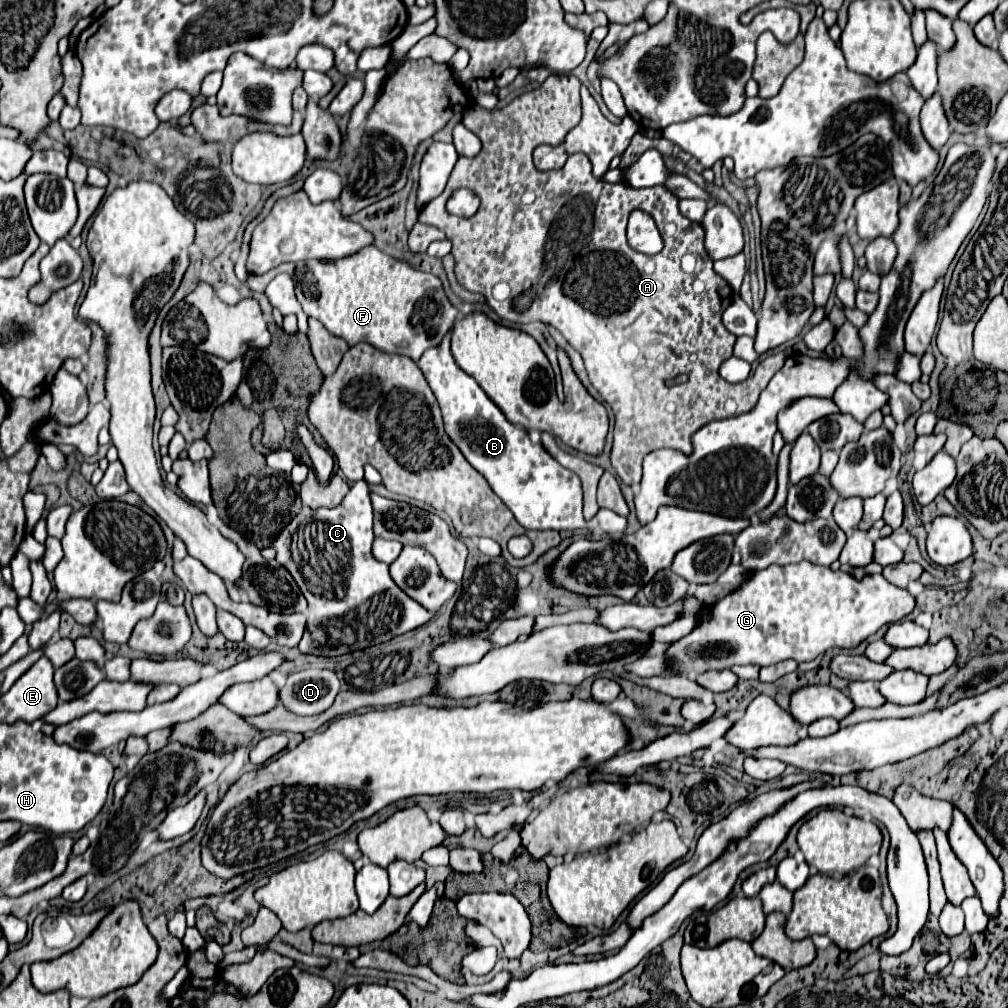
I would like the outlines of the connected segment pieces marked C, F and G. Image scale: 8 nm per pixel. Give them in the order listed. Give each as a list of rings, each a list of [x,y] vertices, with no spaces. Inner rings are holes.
[[[362,479],[350,483],[350,493],[334,509],[312,511],[304,507],[272,543],[278,551],[276,561],[290,569],[308,599],[308,627],[300,641],[302,653],[346,655],[368,645],[386,643],[432,617],[394,583],[390,567],[374,559],[372,541],[370,489]]]
[[[376,247],[362,249],[362,253],[356,253],[354,257],[332,263],[316,259],[286,263],[270,273],[252,275],[248,287],[264,293],[278,271],[286,271],[294,277],[296,297],[304,313],[318,319],[332,335],[344,339],[350,347],[370,343],[384,353],[398,353],[418,361],[428,347],[442,341],[458,317],[458,309],[446,299],[436,275],[416,271],[390,255],[384,255]]]
[[[796,563],[784,567],[768,567],[750,573],[750,577],[718,603],[708,607],[708,619],[692,629],[690,635],[674,641],[666,651],[668,675],[696,677],[706,671],[724,671],[734,665],[758,665],[768,667],[784,659],[798,663],[812,661],[828,649],[852,649],[874,635],[882,625],[902,621],[914,609],[914,597],[906,589],[890,585],[882,575],[866,575],[860,581],[850,573],[832,571],[830,567],[818,567],[812,563]]]

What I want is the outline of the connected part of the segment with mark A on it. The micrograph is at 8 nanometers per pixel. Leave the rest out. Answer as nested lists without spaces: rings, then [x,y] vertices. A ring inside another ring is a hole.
[[[550,75],[538,89],[516,97],[498,111],[486,111],[474,103],[464,113],[462,123],[480,137],[482,153],[474,159],[458,159],[446,191],[424,205],[418,221],[446,233],[454,245],[452,255],[456,259],[454,273],[458,283],[472,293],[484,295],[498,317],[520,325],[532,321],[552,325],[582,355],[590,383],[612,407],[616,417],[614,447],[610,455],[612,467],[622,483],[636,489],[642,481],[642,461],[648,453],[664,447],[688,451],[688,439],[702,425],[752,411],[768,381],[732,385],[720,377],[720,365],[732,357],[732,347],[736,343],[736,335],[722,323],[722,313],[732,303],[732,287],[712,269],[712,259],[704,249],[702,225],[682,217],[678,199],[668,189],[602,187],[604,183],[594,177],[592,163],[586,155],[570,155],[560,171],[538,171],[534,167],[534,149],[538,145],[562,145],[580,119],[580,83],[574,75]],[[462,187],[480,197],[478,213],[468,219],[460,219],[446,211],[446,201]],[[526,191],[536,193],[536,201],[528,207],[520,203],[520,197]],[[632,209],[644,209],[654,217],[666,245],[662,253],[642,255],[628,245],[626,223]],[[500,281],[506,281],[512,289],[506,301],[496,301],[492,297],[492,287]],[[528,295],[534,297],[530,307]],[[622,305],[630,305],[628,311],[634,311],[636,307],[636,313],[614,311],[622,309]],[[680,373],[686,373],[688,381],[666,387],[664,381],[674,379]]]

